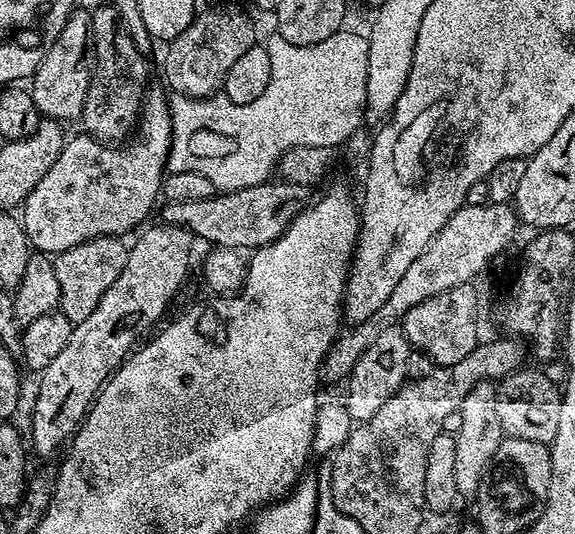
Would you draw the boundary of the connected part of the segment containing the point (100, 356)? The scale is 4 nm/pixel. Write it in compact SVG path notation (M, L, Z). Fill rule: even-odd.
M158 226L138 232L139 240L130 244L121 277L117 277L117 281L113 281L105 291L97 309L85 321L72 326L69 345L65 345L65 350L56 357L53 365L42 372L29 443L43 459L57 454L59 446L63 442L64 446L79 430L107 380L140 346L141 340L152 334L151 326L166 313L171 298L182 289L187 279L193 244L191 232L183 227Z

